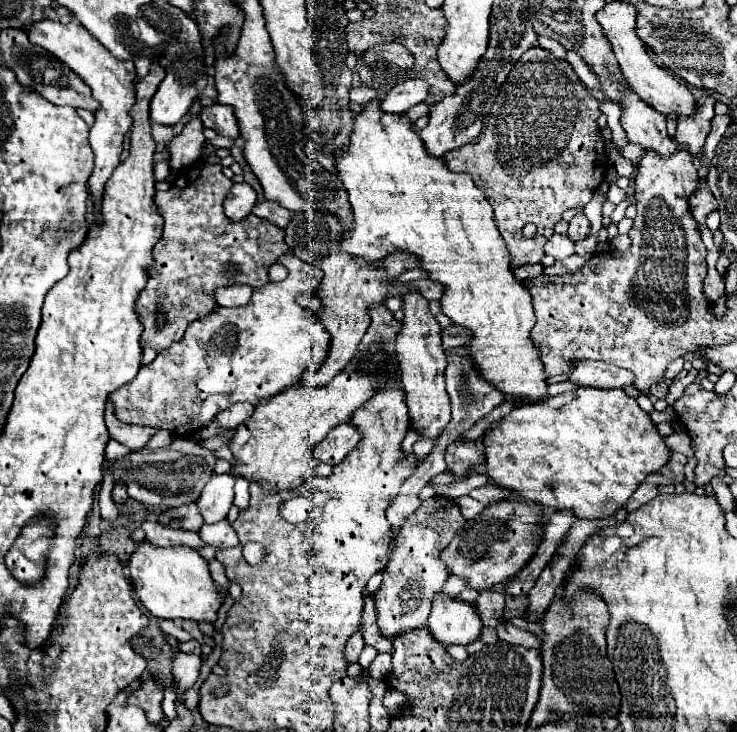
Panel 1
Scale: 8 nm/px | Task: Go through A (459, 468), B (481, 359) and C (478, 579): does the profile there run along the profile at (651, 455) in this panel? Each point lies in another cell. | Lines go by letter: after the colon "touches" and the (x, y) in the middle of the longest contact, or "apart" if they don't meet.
A: touches (484, 459)
B: touches (535, 402)
C: touches (533, 502)

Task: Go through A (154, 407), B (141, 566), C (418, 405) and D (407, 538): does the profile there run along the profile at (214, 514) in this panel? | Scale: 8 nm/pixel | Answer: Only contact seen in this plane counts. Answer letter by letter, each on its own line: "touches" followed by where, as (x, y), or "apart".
A: apart
B: apart
C: apart
D: apart

